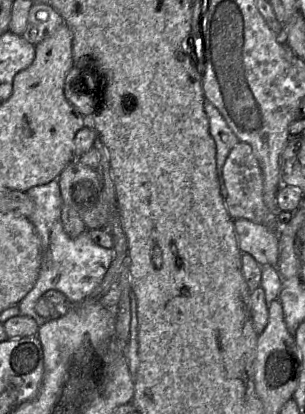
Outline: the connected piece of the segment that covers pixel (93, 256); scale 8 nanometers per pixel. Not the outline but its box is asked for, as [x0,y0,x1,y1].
[19,180,114,327]

